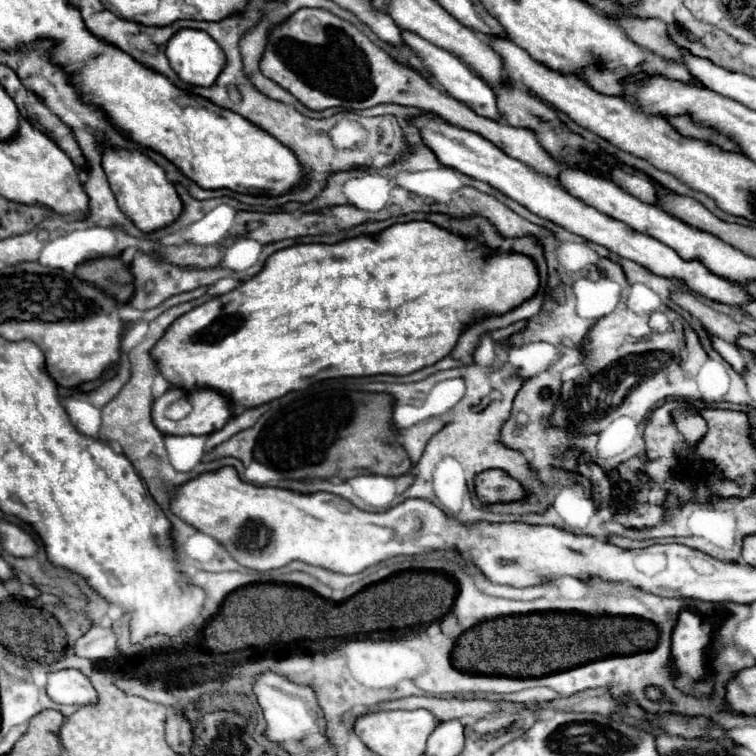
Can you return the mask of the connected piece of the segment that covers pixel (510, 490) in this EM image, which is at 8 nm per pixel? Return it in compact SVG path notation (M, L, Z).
M486 470L476 476L476 496L484 504L492 502L510 502L510 500L520 500L524 498L522 486L508 478L506 472L502 470Z

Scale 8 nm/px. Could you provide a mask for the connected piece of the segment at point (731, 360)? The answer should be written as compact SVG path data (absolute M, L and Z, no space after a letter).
M708 332L708 338L710 338L710 344L712 344L712 348L736 370L736 372L740 372L742 374L742 370L744 370L744 364L746 364L746 360L744 360L744 356L740 354L740 350L736 348L736 346L732 346L730 342L726 342L726 340L722 340L722 338L718 338L718 336L714 336L714 334L710 334Z

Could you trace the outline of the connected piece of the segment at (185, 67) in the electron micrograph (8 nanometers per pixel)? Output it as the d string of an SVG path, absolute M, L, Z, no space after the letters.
M184 28L166 44L166 56L178 78L192 86L212 86L226 64L218 42L202 30Z

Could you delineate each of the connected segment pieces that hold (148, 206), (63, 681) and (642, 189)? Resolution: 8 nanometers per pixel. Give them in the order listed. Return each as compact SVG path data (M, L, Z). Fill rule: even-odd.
M102 144L102 168L108 176L118 206L142 232L154 232L180 216L182 202L176 194L176 188L166 180L162 166L158 166L144 152Z
M56 670L48 674L46 694L58 704L94 704L98 694L80 670Z
M616 168L616 170L610 170L612 174L612 180L624 188L626 192L630 192L632 196L636 196L638 200L642 202L648 202L648 204L656 204L658 196L656 196L656 186L652 184L652 180L644 174L638 174L638 172L632 172L632 170L626 170L626 168Z

